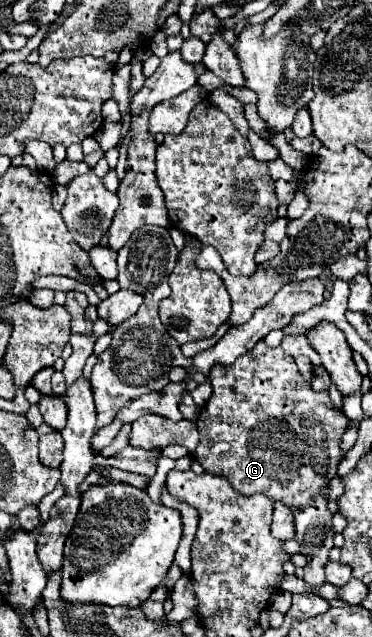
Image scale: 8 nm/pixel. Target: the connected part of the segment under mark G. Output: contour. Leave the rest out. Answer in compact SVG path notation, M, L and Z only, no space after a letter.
M257 342L253 350L239 356L229 366L213 366L209 372L209 380L213 386L213 394L201 408L202 412L197 420L201 442L193 452L195 460L207 472L227 476L235 490L245 496L261 492L271 500L281 500L293 506L297 540L301 542L301 552L307 558L303 580L311 588L321 588L325 584L323 568L329 560L329 550L333 548L335 534L331 526L331 512L327 510L321 488L327 486L331 478L335 478L337 466L345 456L339 448L339 442L347 428L347 418L331 408L327 392L311 390L311 384L303 380L291 356L287 356L281 348L265 346L265 342Z

